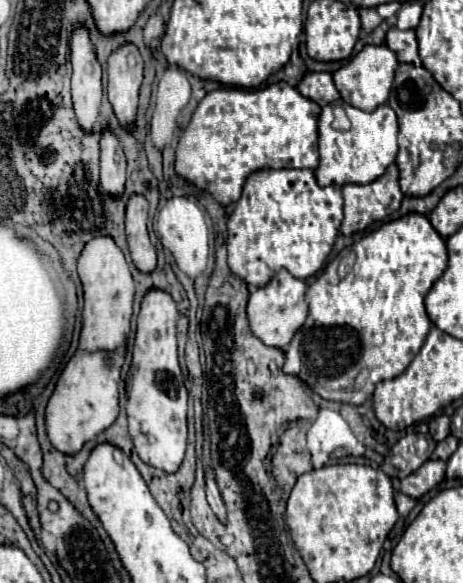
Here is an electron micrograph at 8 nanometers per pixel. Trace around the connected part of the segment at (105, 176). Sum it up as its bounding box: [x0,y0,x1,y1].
[100,126,126,196]

